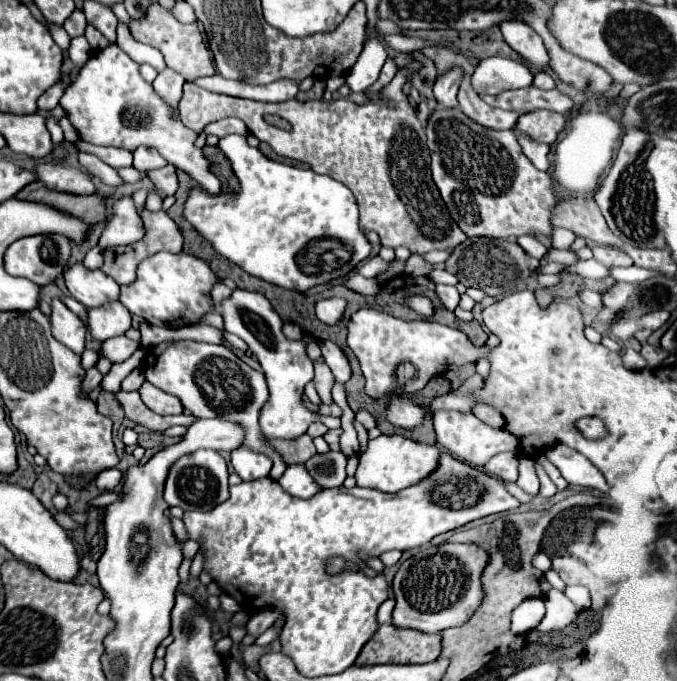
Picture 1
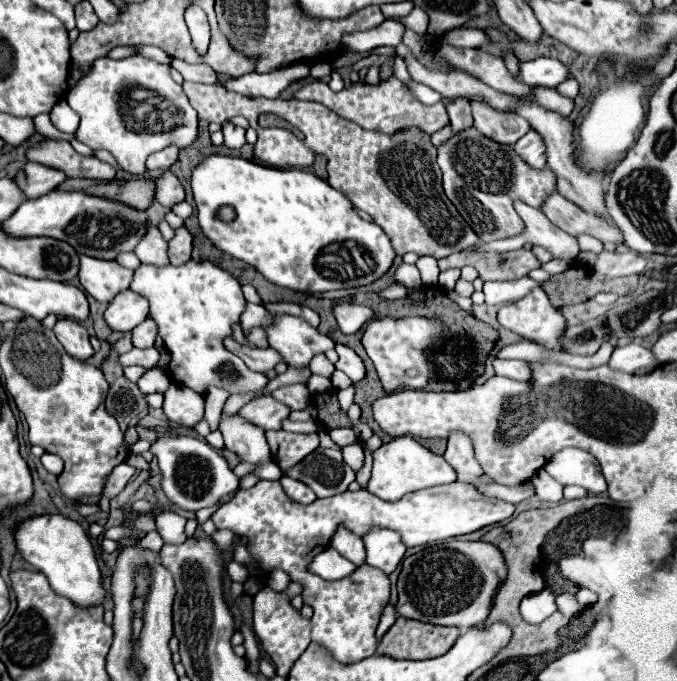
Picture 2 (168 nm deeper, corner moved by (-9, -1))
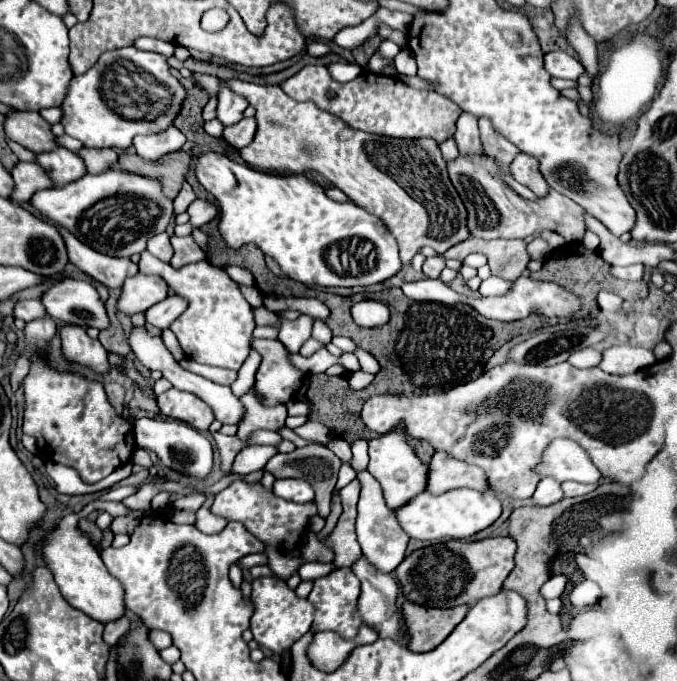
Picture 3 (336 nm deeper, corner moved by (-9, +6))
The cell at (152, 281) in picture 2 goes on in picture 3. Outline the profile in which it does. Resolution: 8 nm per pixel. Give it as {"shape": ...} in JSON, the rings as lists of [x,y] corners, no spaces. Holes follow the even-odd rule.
{"shape":[[[142,251],[138,269],[140,269],[138,273],[162,277],[170,291],[178,293],[178,297],[188,301],[186,311],[174,321],[174,325],[170,325],[186,357],[214,367],[226,367],[226,369],[242,367],[250,351],[250,339],[254,331],[254,309],[244,299],[240,285],[232,281],[222,267],[214,267],[208,261],[198,261],[174,269],[170,267],[170,263],[164,263],[154,255]]]}

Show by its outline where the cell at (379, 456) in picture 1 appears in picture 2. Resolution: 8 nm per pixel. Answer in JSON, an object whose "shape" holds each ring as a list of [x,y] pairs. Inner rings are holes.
{"shape":[[[410,434],[382,444],[372,454],[372,460],[374,460],[374,466],[372,466],[372,478],[368,482],[368,490],[374,496],[388,502],[396,502],[408,492],[416,492],[416,490],[440,486],[440,484],[450,484],[456,480],[456,474],[450,468],[450,464],[442,456],[432,454],[428,448],[418,444]]]}

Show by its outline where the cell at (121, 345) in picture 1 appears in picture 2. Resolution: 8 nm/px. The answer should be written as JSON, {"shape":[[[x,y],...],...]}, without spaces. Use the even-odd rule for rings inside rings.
{"shape":[[[150,316],[132,330],[132,342],[134,342],[136,348],[150,348],[150,346],[154,346],[156,336],[158,336],[158,326],[154,324],[154,320],[150,320]]]}

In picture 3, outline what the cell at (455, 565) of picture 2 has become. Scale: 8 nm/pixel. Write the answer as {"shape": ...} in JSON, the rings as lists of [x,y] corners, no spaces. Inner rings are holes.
{"shape":[[[490,537],[482,541],[452,539],[440,545],[418,549],[404,557],[394,575],[410,603],[434,609],[476,605],[484,597],[500,593],[504,579],[514,567],[516,541],[512,537]]]}

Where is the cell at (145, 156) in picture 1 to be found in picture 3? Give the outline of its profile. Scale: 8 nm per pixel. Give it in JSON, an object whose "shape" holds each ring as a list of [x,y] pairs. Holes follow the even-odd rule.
{"shape":[[[170,127],[162,133],[156,135],[146,135],[146,137],[134,137],[134,147],[136,153],[148,161],[160,159],[162,155],[168,155],[172,151],[178,151],[186,143],[186,137],[176,129]]]}

